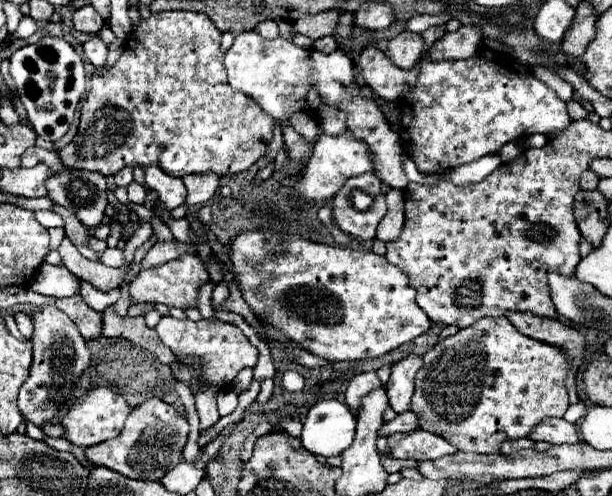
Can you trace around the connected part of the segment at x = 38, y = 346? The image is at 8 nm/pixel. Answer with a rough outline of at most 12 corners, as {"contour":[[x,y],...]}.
{"contour":[[35,308],[23,420],[57,422],[91,352],[57,308]]}

